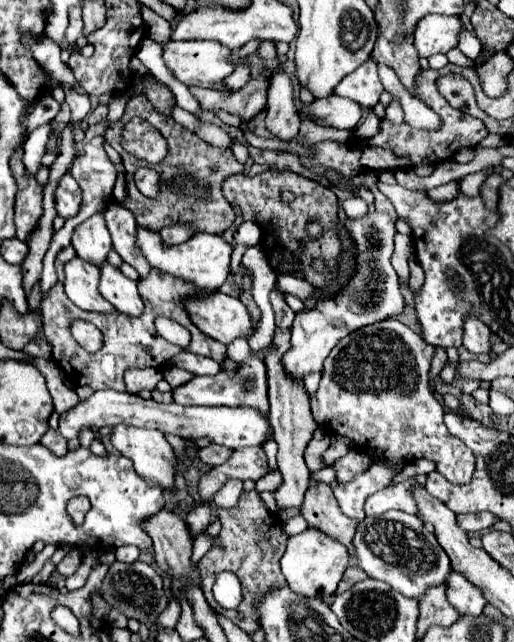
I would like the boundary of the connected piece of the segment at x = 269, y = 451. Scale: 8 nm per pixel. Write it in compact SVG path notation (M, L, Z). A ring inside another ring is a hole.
M267 440L267 444L263 444L263 450L267 454L267 462L269 462L269 472L277 470L277 444L273 440Z

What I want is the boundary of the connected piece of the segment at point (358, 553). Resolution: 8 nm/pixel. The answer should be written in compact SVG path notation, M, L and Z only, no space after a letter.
M389 510L381 516L365 516L353 536L355 546L355 566L361 568L369 578L383 580L391 588L417 598L431 584L441 584L451 572L451 564L435 534L427 532L423 522L417 516Z

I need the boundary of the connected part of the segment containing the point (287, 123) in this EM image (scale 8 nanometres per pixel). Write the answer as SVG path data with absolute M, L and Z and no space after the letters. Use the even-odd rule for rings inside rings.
M283 70L269 84L267 130L285 142L291 142L299 134L299 116L293 108L293 82Z

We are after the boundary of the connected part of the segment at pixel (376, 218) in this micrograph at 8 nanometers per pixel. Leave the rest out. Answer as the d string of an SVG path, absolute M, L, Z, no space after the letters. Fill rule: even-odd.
M369 210L361 218L347 218L343 226L355 244L355 274L341 290L337 290L337 294L319 298L313 308L305 308L295 316L291 348L283 356L285 370L295 378L303 378L311 372L321 372L323 360L329 356L331 348L335 348L335 344L347 334L387 318L397 318L405 310L399 276L391 266L393 236L397 234L395 220L387 212Z

